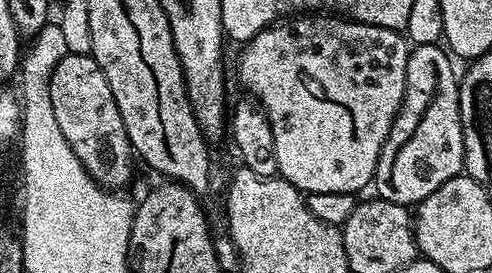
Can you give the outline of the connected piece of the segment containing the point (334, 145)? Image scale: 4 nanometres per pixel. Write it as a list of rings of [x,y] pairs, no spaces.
[[[301,16],[296,20],[281,20],[261,30],[253,39],[244,43],[241,63],[237,66],[237,74],[246,86],[248,93],[256,98],[265,111],[271,124],[271,132],[275,132],[275,160],[279,160],[278,175],[285,178],[296,190],[306,195],[319,192],[347,192],[356,195],[357,190],[368,187],[373,181],[373,173],[379,160],[379,152],[387,140],[387,132],[395,120],[405,95],[407,84],[407,60],[411,46],[404,33],[388,30],[382,26],[372,26],[366,22],[354,22],[341,16]]]

